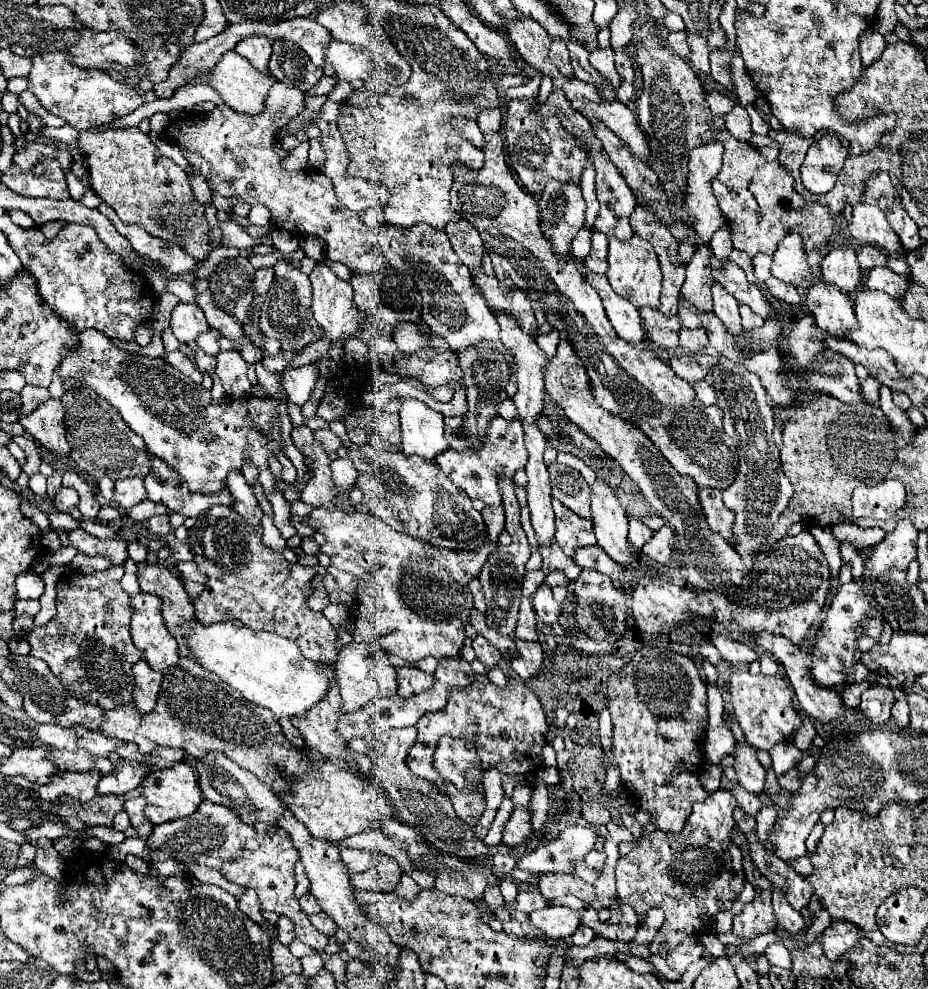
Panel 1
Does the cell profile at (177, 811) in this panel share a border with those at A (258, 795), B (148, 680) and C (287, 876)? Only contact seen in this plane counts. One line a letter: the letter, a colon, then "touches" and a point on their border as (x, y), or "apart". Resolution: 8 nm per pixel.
A: touches (198, 781)
B: apart
C: touches (181, 817)

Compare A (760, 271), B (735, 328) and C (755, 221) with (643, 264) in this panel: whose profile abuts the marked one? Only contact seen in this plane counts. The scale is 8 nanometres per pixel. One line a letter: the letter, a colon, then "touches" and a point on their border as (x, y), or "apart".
A: apart
B: apart
C: apart

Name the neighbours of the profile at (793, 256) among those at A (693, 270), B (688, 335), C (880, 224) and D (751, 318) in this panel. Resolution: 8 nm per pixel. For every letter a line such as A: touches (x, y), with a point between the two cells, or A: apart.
A: apart
B: apart
C: apart
D: apart

